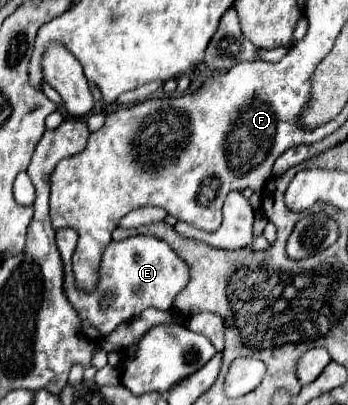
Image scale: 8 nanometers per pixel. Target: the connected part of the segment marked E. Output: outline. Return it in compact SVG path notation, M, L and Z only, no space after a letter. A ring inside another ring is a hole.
M70 227L56 231L56 245L62 255L64 266L64 291L68 301L74 305L82 319L82 331L88 339L100 341L100 337L106 337L110 331L114 331L120 323L140 315L140 311L154 307L160 311L168 311L172 307L174 297L186 287L188 283L188 265L182 263L182 259L172 251L172 247L156 237L144 237L136 235L124 241L110 241L104 249L100 262L98 284L94 293L82 293L75 287L74 271L72 271L72 255L78 243L78 233ZM104 291L114 293L114 301L108 309L100 309L100 299Z

